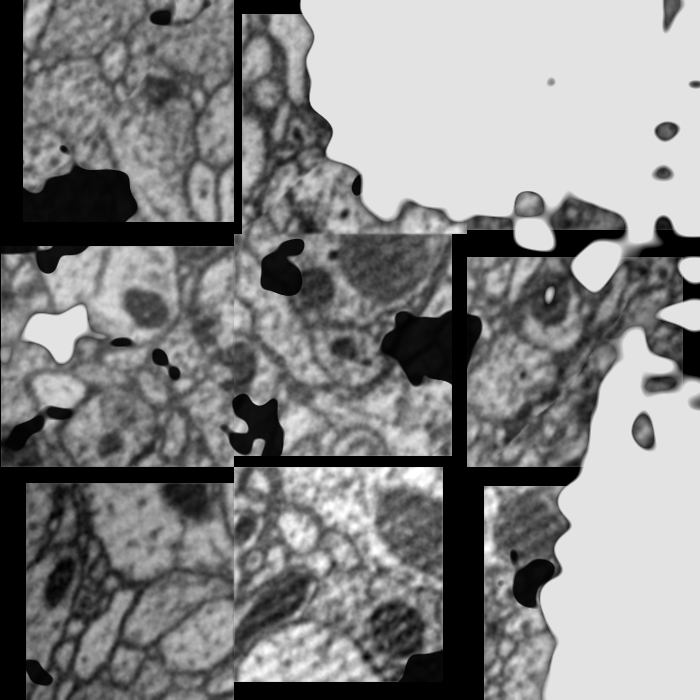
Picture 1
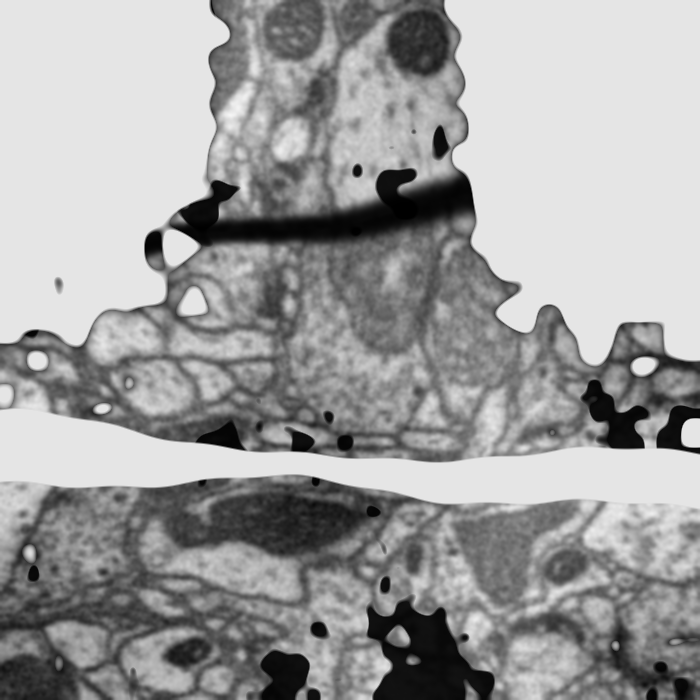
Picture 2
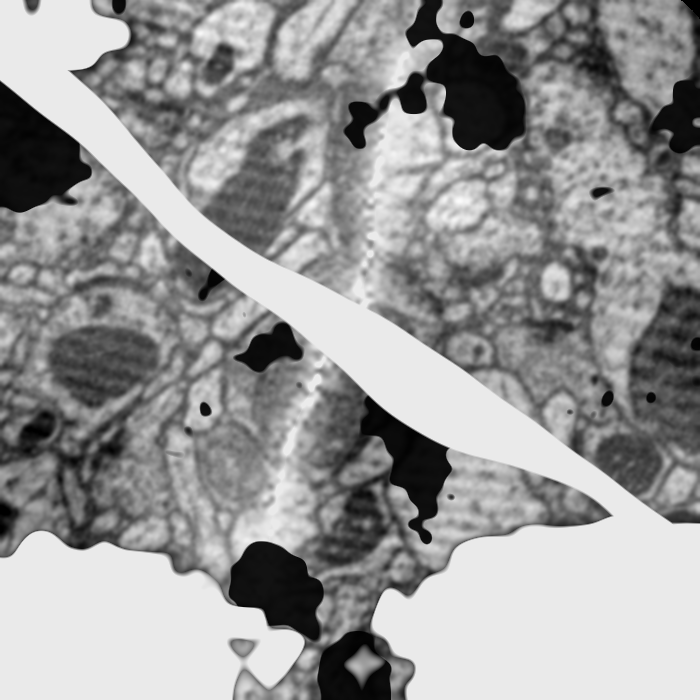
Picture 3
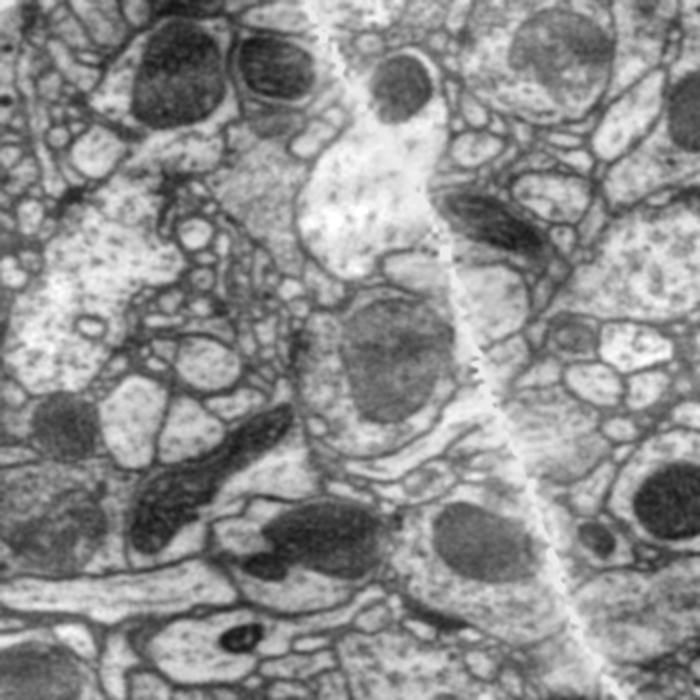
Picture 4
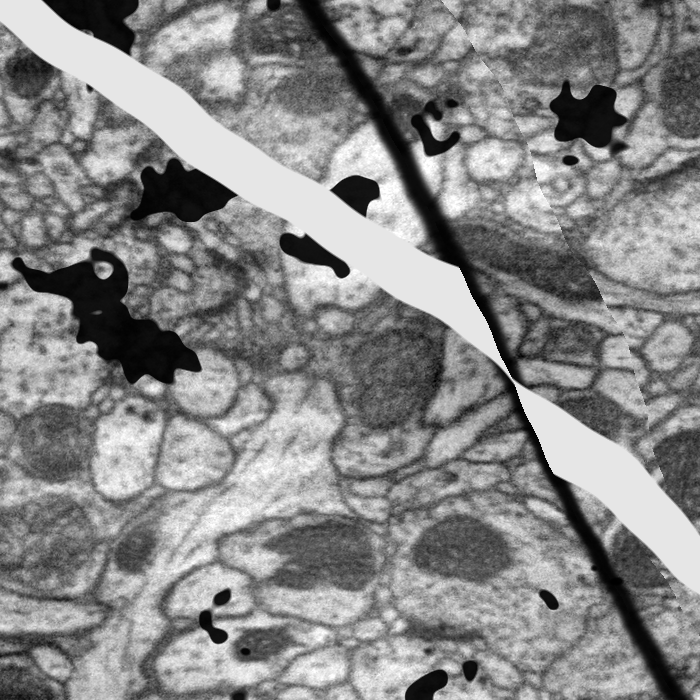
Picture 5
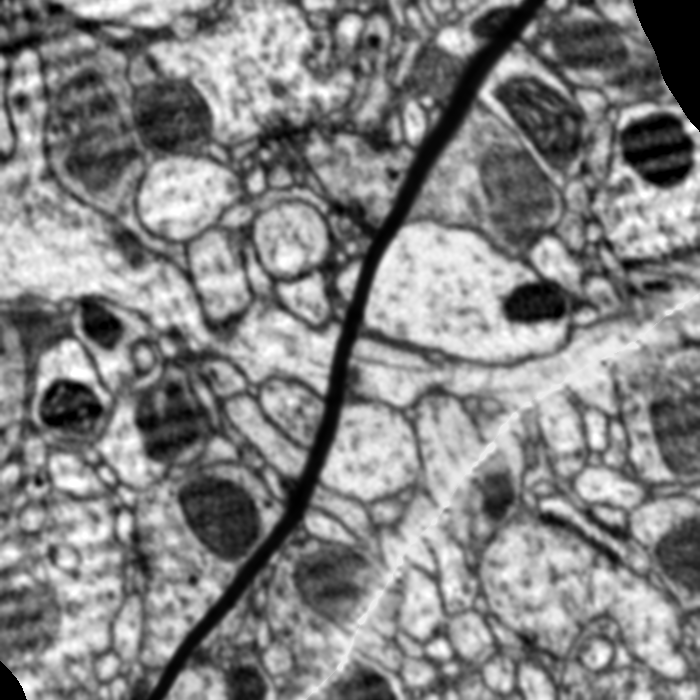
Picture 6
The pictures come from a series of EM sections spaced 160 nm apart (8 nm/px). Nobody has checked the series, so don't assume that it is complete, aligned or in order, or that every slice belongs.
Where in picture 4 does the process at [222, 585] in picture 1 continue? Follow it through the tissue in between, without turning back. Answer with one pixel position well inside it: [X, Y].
[190, 432]

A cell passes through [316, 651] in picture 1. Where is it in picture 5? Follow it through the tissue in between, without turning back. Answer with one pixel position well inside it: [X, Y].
[395, 182]

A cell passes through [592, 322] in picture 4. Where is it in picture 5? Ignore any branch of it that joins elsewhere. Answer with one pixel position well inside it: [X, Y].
[572, 342]

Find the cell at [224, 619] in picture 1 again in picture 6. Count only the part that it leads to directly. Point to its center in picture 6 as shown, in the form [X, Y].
[182, 195]

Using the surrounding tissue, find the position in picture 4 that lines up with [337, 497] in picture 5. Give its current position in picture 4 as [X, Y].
[339, 483]

